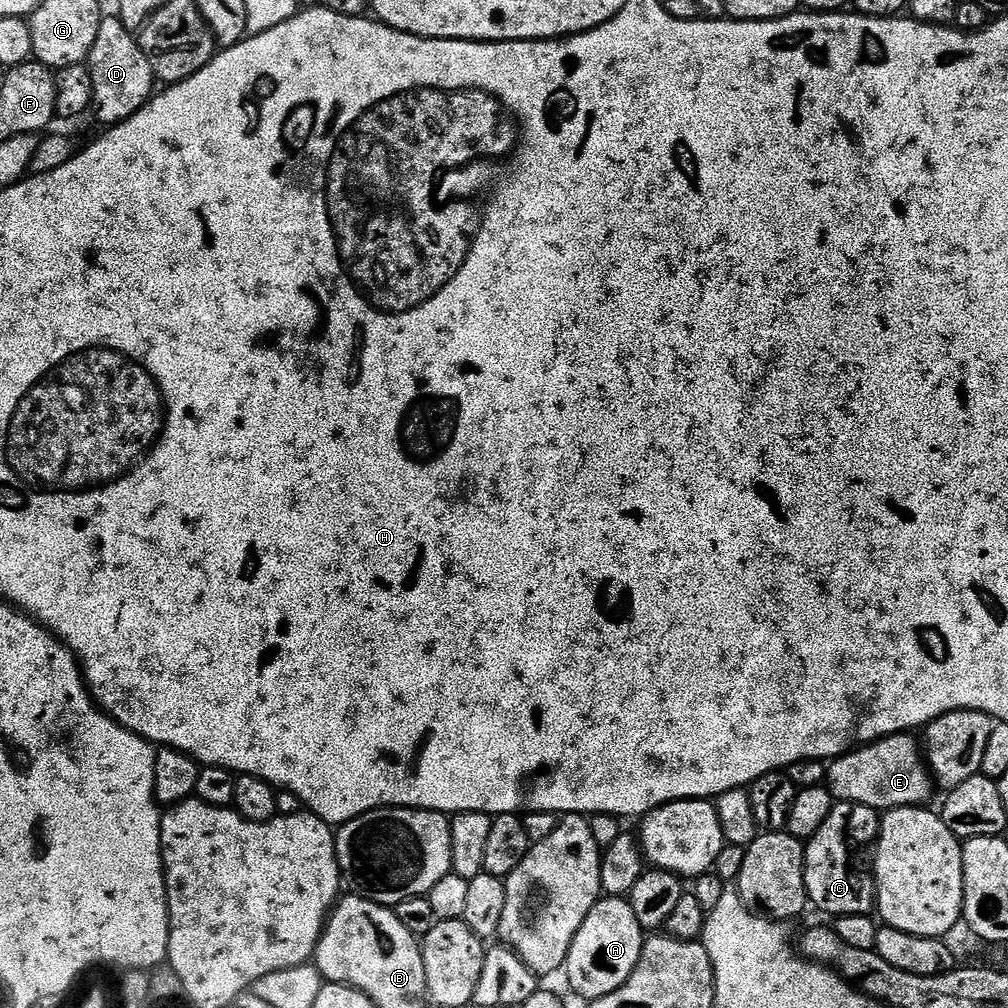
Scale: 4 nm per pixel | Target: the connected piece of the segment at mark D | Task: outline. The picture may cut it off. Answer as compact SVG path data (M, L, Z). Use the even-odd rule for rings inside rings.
M105 15L98 26L98 38L90 50L86 67L92 79L91 115L96 115L104 126L120 124L129 120L139 108L144 107L153 95L154 77L146 54L142 54L140 41L126 26L119 15Z

